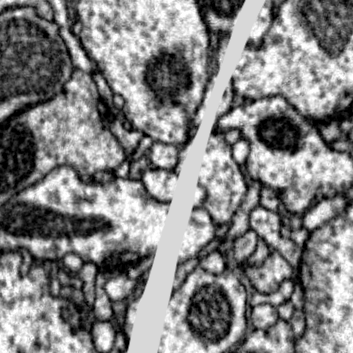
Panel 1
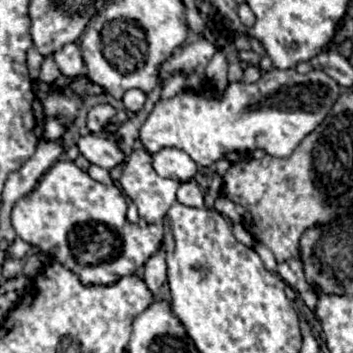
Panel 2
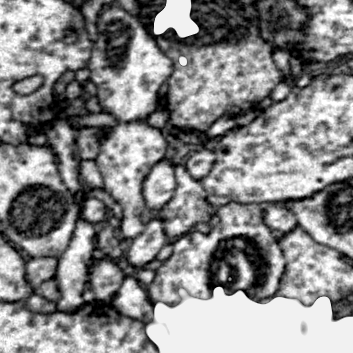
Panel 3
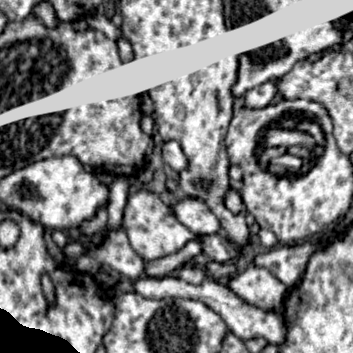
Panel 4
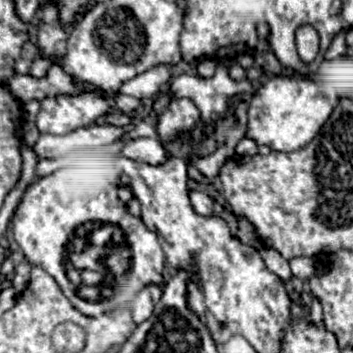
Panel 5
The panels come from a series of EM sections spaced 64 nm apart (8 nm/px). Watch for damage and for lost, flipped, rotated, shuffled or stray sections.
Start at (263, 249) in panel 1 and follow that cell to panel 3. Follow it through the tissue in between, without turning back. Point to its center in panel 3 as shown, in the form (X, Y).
(108, 242)

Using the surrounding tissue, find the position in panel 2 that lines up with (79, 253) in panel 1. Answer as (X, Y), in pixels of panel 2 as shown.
(245, 80)

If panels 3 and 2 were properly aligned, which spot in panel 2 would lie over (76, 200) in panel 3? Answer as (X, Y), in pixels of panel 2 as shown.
(139, 78)

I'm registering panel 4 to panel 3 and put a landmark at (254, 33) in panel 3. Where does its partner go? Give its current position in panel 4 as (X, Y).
(54, 44)

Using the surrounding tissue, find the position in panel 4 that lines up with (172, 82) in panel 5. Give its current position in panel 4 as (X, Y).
(145, 277)

